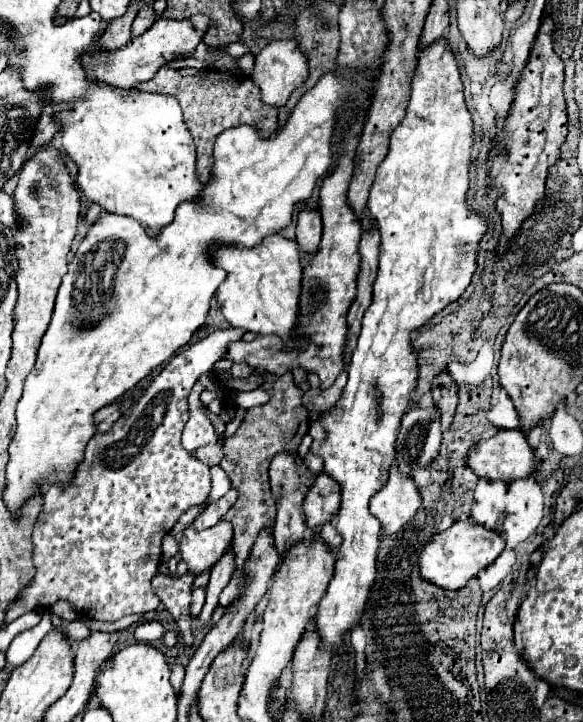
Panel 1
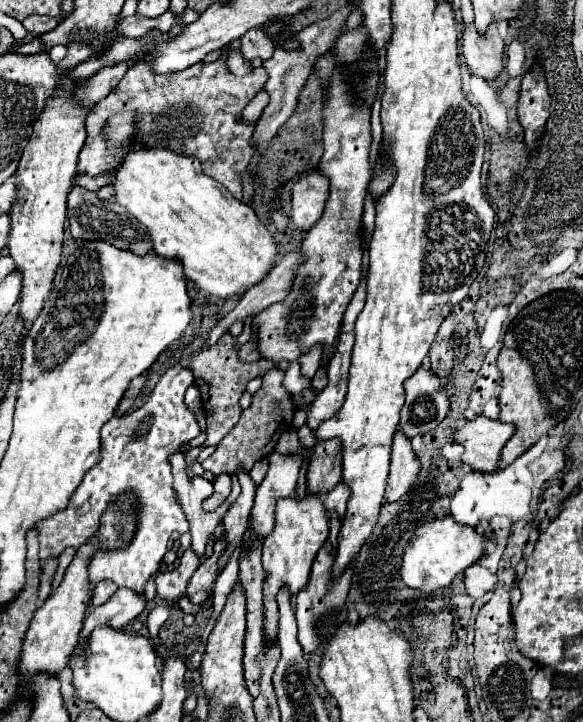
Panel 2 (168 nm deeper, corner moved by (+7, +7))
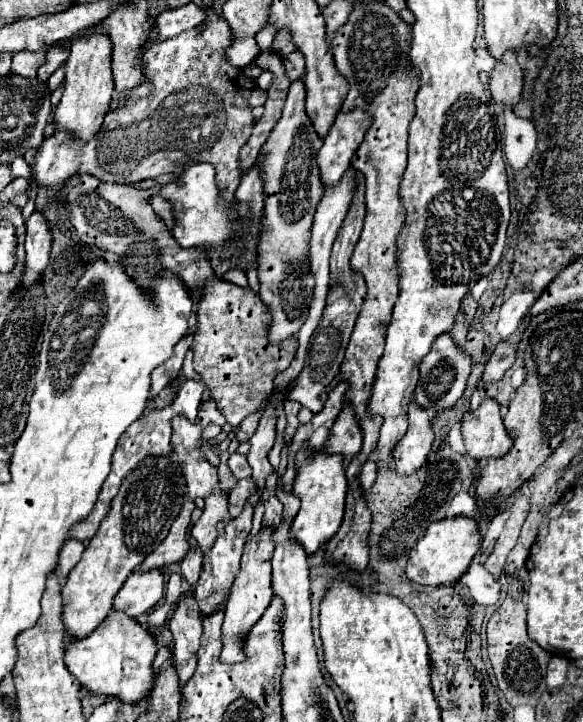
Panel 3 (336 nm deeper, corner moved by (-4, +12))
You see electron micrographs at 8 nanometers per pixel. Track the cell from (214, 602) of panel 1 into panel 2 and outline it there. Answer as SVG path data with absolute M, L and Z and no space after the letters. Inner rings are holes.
M240 467L236 471L236 475L238 475L238 481L242 485L242 493L230 505L230 509L228 509L226 517L224 517L224 525L226 525L224 537L228 539L228 547L222 553L222 557L220 557L220 567L226 565L226 561L232 555L232 551L242 543L242 535L244 535L244 531L248 527L248 517L250 517L250 511L252 511L252 505L254 505L256 485L254 485L250 473L244 467Z

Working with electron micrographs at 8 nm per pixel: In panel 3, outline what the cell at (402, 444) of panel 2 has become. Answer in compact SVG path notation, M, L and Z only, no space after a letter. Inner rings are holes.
M409 404L409 428L393 454L399 476L415 474L423 466L431 446L433 430L427 412L423 408L415 408L415 404Z

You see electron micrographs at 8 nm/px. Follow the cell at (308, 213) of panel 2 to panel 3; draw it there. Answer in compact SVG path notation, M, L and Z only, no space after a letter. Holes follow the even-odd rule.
M337 114L317 154L317 166L325 190L337 186L351 166L351 158L363 140L363 124L367 124L367 116Z

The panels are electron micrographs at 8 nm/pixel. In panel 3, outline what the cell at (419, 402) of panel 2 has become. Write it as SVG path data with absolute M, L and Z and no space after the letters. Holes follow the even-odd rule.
M439 336L439 340L435 340L431 352L423 358L423 364L419 366L419 370L421 370L421 378L415 388L413 402L419 408L429 410L431 414L439 414L443 410L453 408L459 402L459 398L463 396L465 382L471 372L471 358L457 348L457 344L451 340L451 336Z

